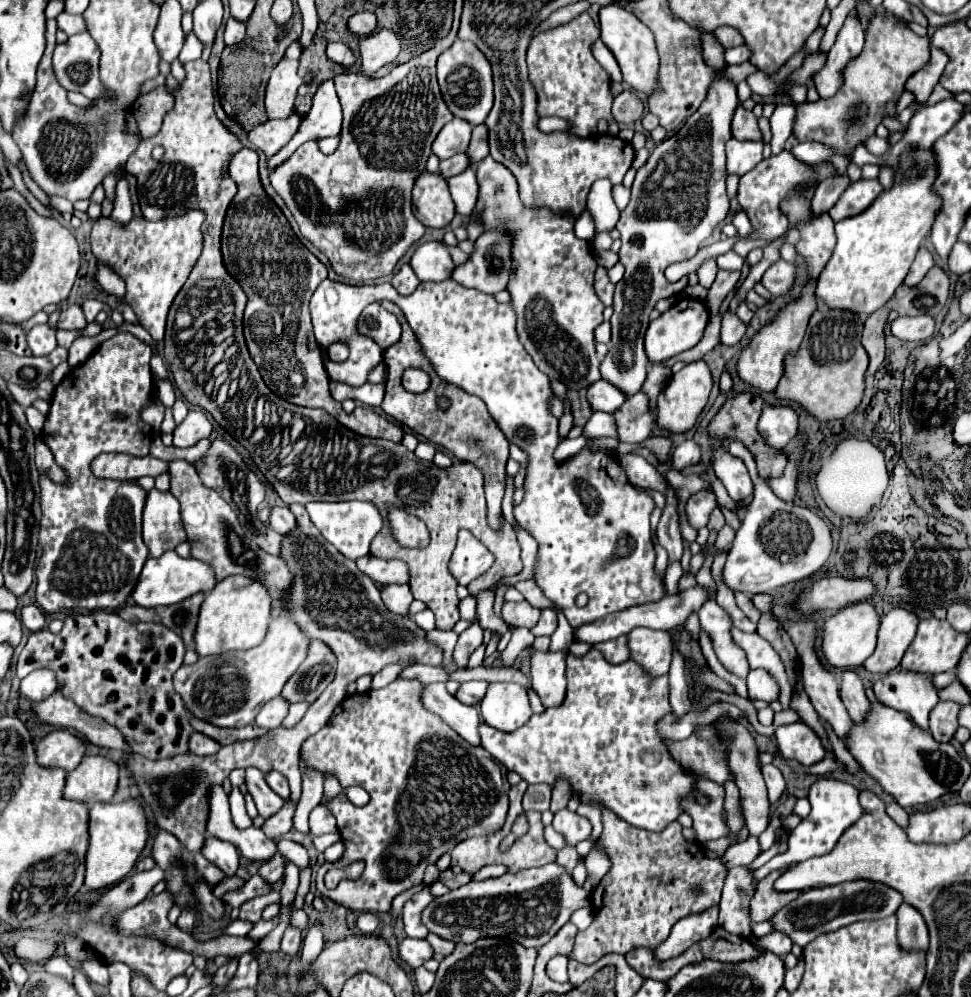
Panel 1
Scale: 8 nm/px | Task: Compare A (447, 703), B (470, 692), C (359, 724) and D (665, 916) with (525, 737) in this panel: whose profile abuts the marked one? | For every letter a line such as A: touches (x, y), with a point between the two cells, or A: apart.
A: touches (479, 734)
B: apart
C: touches (502, 764)
D: touches (636, 826)

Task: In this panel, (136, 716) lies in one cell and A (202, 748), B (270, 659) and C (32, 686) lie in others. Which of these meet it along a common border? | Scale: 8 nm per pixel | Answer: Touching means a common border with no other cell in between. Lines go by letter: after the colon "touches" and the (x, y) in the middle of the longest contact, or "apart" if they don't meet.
A: touches (188, 742)
B: touches (178, 693)
C: touches (49, 670)

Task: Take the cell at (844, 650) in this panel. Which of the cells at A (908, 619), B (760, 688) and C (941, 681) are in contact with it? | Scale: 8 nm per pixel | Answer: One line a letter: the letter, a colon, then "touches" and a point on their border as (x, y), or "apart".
A: touches (875, 645)
B: apart
C: apart

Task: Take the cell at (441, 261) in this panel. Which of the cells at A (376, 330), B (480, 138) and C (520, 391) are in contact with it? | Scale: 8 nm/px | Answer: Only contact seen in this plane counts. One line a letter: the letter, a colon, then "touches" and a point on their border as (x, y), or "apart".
A: apart
B: apart
C: touches (435, 281)

